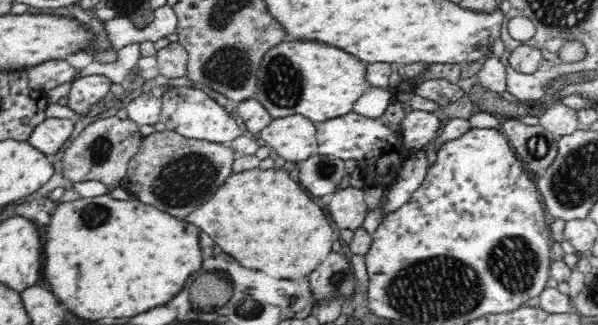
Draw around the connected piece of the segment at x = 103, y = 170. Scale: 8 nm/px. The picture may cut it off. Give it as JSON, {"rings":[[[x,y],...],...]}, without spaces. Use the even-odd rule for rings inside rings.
{"rings":[[[100,116],[88,124],[62,156],[63,178],[71,183],[98,180],[108,184],[112,190],[121,186],[121,180],[126,176],[130,159],[138,152],[143,136],[138,125],[130,117]]]}

